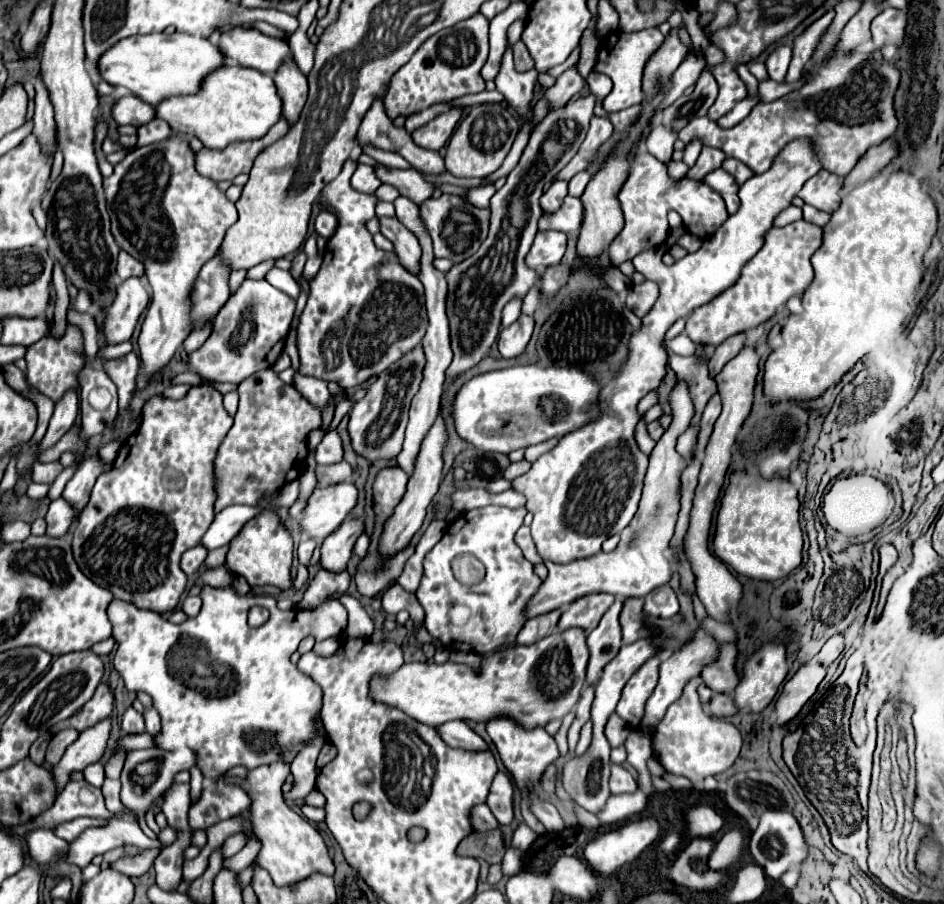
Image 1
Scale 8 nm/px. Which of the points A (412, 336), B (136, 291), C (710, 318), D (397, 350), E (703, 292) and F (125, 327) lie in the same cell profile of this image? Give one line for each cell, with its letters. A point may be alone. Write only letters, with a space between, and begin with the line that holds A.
A D
B F
C
E

